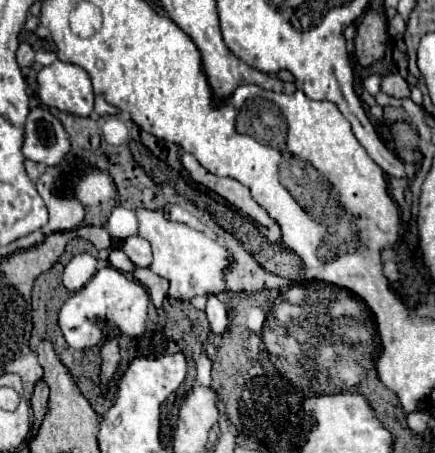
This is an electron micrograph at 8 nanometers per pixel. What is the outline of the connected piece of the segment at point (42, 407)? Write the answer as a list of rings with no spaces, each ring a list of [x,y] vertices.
[[[40,380],[40,384],[36,384],[30,402],[34,415],[30,434],[34,436],[46,414],[46,402],[48,402],[48,386],[46,386],[46,382]]]

